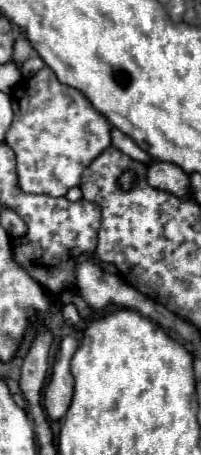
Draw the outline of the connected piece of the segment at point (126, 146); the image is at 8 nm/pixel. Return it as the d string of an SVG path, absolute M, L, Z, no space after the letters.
M112 128L110 134L112 134L112 146L116 146L118 150L122 150L124 154L128 154L130 158L134 158L134 160L138 160L138 162L144 162L144 164L150 162L150 156L148 156L144 150L140 150L130 136L126 136L126 134L120 132L118 128Z

